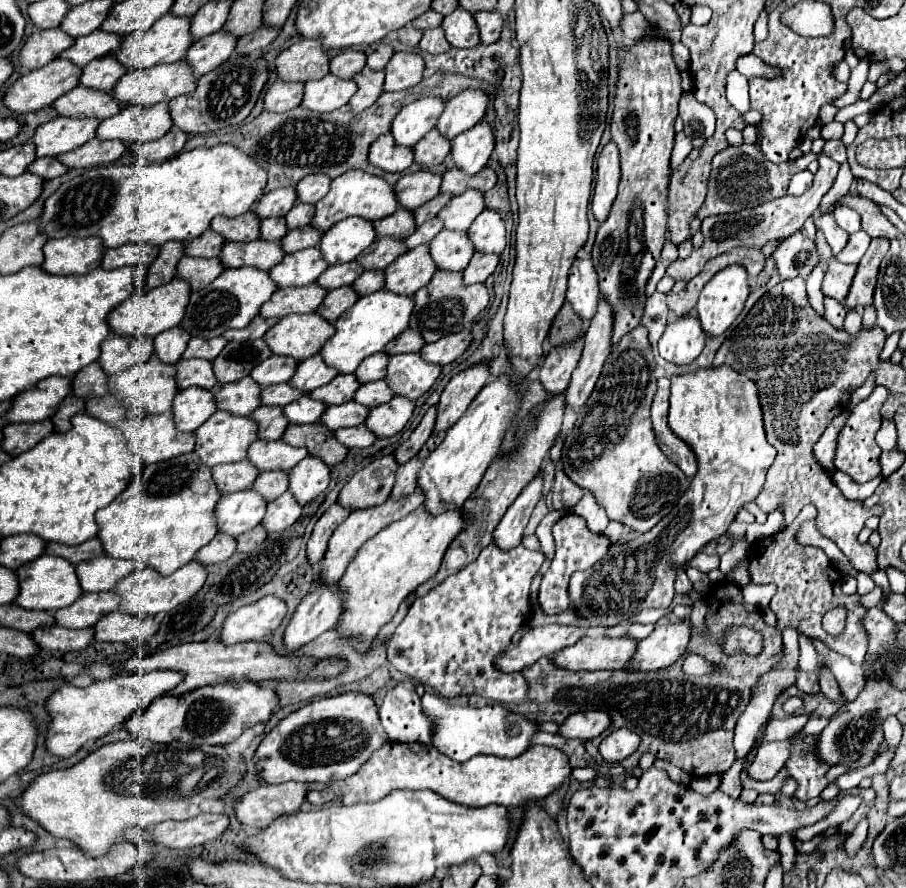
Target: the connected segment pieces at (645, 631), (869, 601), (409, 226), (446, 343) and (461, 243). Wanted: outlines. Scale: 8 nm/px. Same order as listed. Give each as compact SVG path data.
M631 624L628 628L627 637L642 640L646 638L654 630L654 624Z
M875 586L875 588L873 588L869 594L865 594L865 596L861 598L861 602L863 602L863 606L871 608L871 606L881 604L881 596L883 596L883 590L881 590L879 586Z
M399 208L397 212L393 212L391 216L385 216L381 220L373 222L375 226L375 234L377 238L385 238L385 236L393 236L393 238L409 238L415 232L415 222L413 222L413 212Z
M461 330L457 334L447 334L445 338L439 338L433 344L425 344L419 350L419 354L421 354L421 358L425 358L425 362L445 366L445 364L451 364L453 360L457 360L469 344L471 344L471 332Z
M441 230L431 242L429 242L429 252L437 264L437 270L449 270L449 272L461 272L475 248L467 238L467 232L449 232Z

